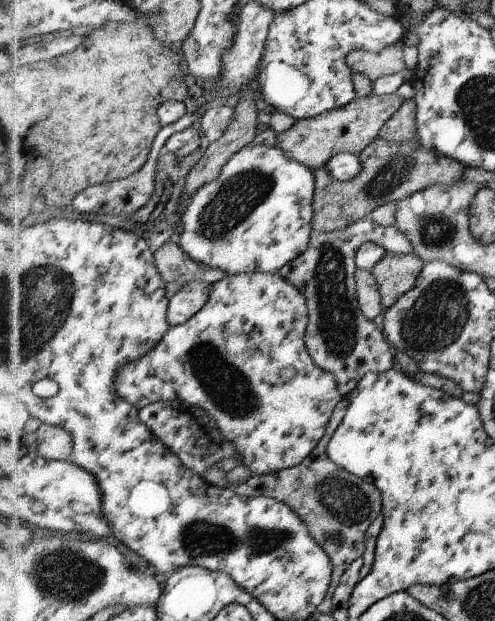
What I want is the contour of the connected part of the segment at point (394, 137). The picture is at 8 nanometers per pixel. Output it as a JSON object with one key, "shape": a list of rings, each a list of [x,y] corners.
{"shape":[[[411,99],[406,100],[402,108],[398,110],[382,126],[379,139],[387,142],[410,142],[417,135],[417,104]]]}

